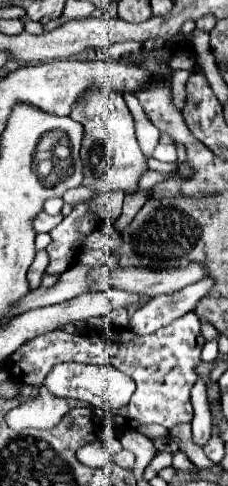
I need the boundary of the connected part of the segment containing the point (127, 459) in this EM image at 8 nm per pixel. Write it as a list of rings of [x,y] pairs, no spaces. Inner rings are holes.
[[[122,449],[120,453],[116,453],[116,455],[110,455],[110,459],[116,463],[116,465],[120,465],[120,467],[126,467],[126,469],[134,469],[134,461],[136,461],[136,455],[132,453],[132,451],[126,451],[126,449]]]

